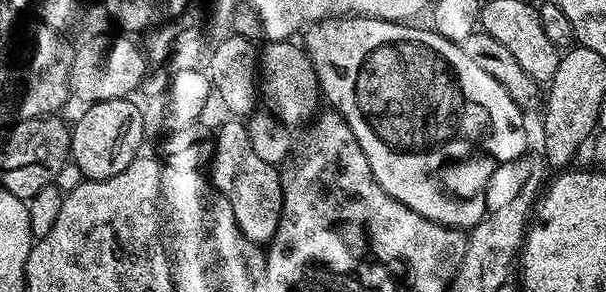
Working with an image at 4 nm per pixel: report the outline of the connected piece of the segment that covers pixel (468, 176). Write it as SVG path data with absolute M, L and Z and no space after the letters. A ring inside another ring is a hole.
M340 16L330 17L312 25L306 30L305 48L311 57L313 67L317 71L319 88L334 112L340 113L349 123L357 143L361 143L361 151L365 151L365 159L369 159L369 171L373 171L373 179L389 194L393 199L405 203L417 215L421 215L430 221L436 221L442 225L447 225L450 229L461 229L470 231L475 224L487 214L486 209L486 185L489 183L490 176L494 169L501 167L502 164L516 160L528 152L525 127L523 126L524 110L493 79L493 75L488 75L482 67L476 67L472 61L465 56L462 44L445 39L437 35L429 27L418 29L415 23L400 23L397 21L383 21L381 18L360 17L360 16Z

